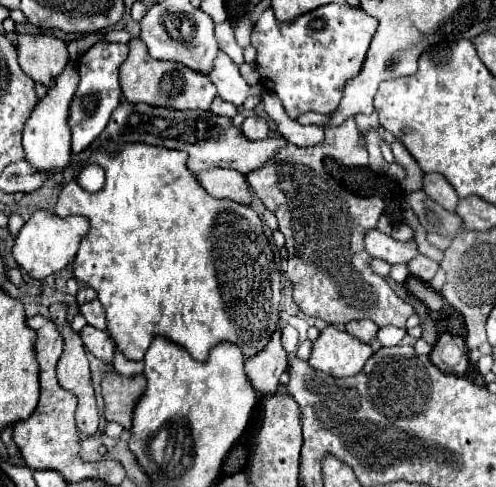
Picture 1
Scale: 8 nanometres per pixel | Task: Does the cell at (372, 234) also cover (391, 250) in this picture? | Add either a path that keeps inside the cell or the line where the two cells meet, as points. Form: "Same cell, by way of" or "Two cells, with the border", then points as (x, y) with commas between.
Same cell, by way of (392, 246)

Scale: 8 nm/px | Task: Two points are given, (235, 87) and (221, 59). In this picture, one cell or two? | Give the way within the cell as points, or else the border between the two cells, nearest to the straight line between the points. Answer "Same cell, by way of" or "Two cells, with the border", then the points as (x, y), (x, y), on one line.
Same cell, by way of (228, 73)

